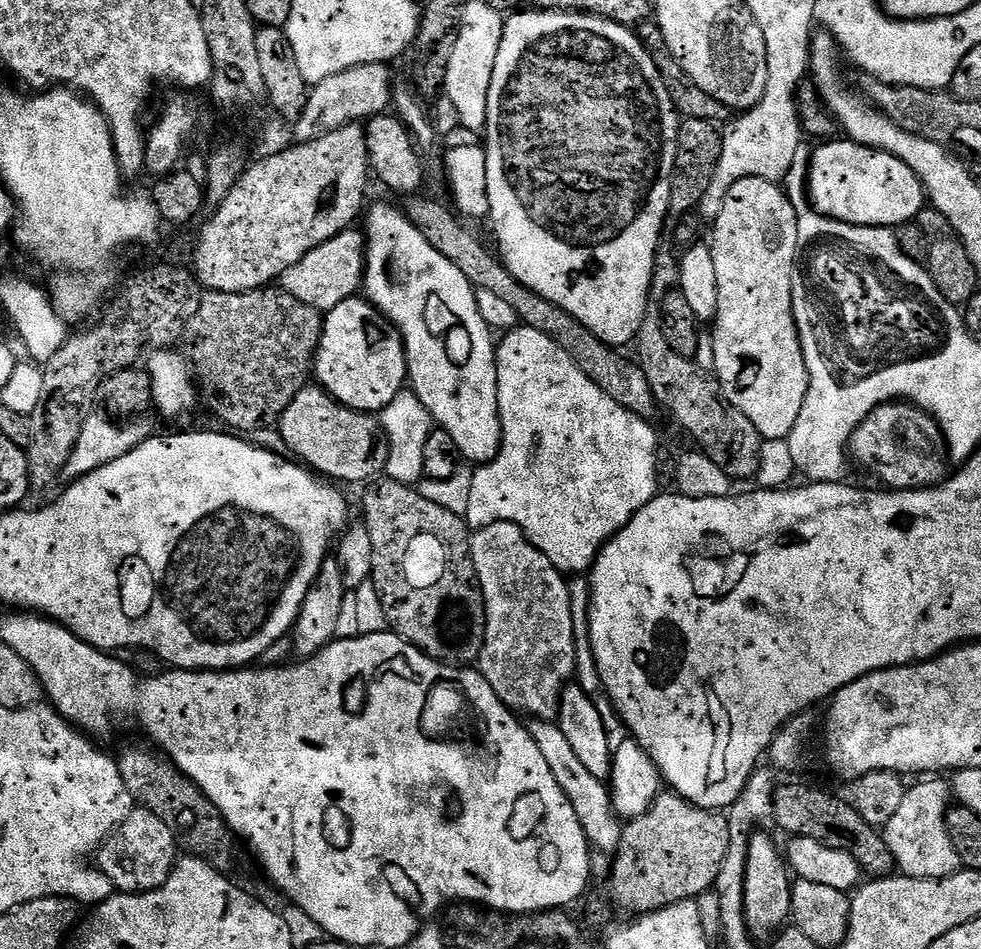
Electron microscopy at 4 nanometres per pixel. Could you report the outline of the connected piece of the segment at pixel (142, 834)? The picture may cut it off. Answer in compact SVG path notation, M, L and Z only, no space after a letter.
M139 806L129 811L128 817L118 825L94 853L95 867L110 878L117 893L153 892L170 878L178 859L176 835L150 810Z

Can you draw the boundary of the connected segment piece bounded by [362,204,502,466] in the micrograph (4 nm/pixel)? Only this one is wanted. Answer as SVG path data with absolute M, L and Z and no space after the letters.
M376 204L367 209L368 228L366 227L366 263L364 265L363 295L368 303L383 312L385 317L404 339L404 353L408 363L408 379L411 391L421 400L422 406L432 416L439 427L454 438L461 457L473 460L473 465L487 464L495 458L500 449L502 426L498 414L498 370L496 369L497 345L492 344L493 329L482 322L476 305L476 289L450 262L442 258L422 234L411 224L399 207Z

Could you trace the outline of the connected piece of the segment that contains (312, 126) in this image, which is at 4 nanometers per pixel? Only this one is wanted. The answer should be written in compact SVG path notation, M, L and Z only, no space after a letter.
M363 64L357 68L342 70L342 74L334 74L315 84L308 93L302 116L294 123L295 143L305 144L347 124L364 122L371 117L387 113L394 91L394 83L392 84L392 76L388 70L388 64Z

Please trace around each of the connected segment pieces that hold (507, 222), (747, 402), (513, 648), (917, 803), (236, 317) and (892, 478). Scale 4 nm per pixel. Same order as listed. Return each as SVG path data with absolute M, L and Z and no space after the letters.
M521 10L505 19L498 58L494 58L494 74L490 78L486 126L482 136L486 154L486 186L490 194L488 216L500 243L498 255L504 267L518 278L522 286L554 302L554 306L566 310L566 314L582 322L582 326L589 328L602 342L613 346L631 345L650 312L648 300L652 291L652 271L662 244L660 231L664 228L668 204L673 203L672 171L676 165L676 143L681 123L681 117L670 102L670 94L658 74L658 66L654 66L654 58L650 58L633 29L603 20L600 16L589 16L587 12Z
M742 178L742 182L730 186L730 194L726 194L726 202L722 202L722 210L711 228L710 247L718 277L718 310L710 329L716 363L714 375L720 381L723 399L754 422L761 438L787 440L794 422L798 422L798 414L802 414L802 402L806 402L808 393L806 358L802 358L798 316L792 309L792 276L798 267L796 252L801 251L796 210L777 181Z
M494 522L472 532L472 561L484 595L488 623L478 671L513 712L529 712L529 717L555 721L560 694L576 675L574 618L570 614L570 590L565 573L558 571L550 558L530 543L523 530L510 522Z
M924 778L921 784L912 784L902 806L895 812L894 818L882 830L884 841L894 854L896 867L903 875L914 878L946 878L961 871L962 865L950 842L946 826L946 817L950 807L950 788L940 778Z
M279 287L258 288L255 292L214 292L208 290L204 292L202 302L198 306L198 314L194 314L194 318L190 318L190 322L184 327L182 344L188 347L186 359L194 373L195 379L199 381L202 388L202 383L204 383L204 388L210 395L220 395L224 399L217 402L216 408L220 411L221 418L232 427L229 429L235 430L240 434L248 434L244 432L256 432L259 428L270 427L271 424L273 427L279 421L280 415L286 410L286 406L290 406L290 402L294 402L296 395L309 383L310 377L314 372L316 350L320 345L320 335L323 329L324 316L317 308L311 308L306 306L304 302L298 302L289 292L285 292Z
M889 402L875 405L869 411L867 418L861 422L850 441L850 456L856 460L872 476L881 480L883 487L888 490L903 490L906 488L932 488L943 484L950 472L950 461L946 455L944 437L936 420L929 412L922 411L915 404L907 402Z

